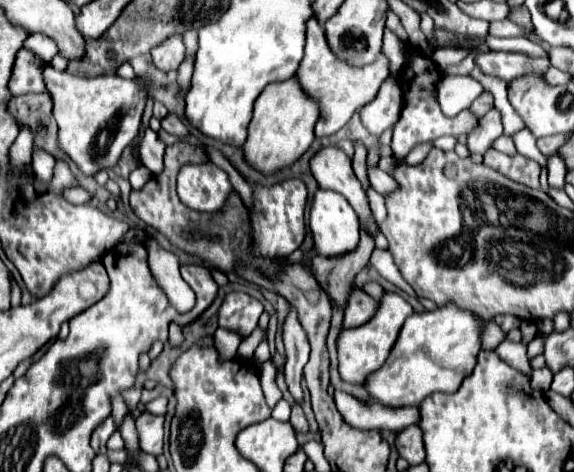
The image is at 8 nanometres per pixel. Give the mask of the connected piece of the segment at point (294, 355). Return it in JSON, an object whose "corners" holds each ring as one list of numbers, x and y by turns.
{"corners":[[291,308,291,314,283,324,283,342,287,348,287,364,283,368,283,376,291,396,295,398,295,402,301,404,303,402,301,376,303,376,303,366,309,360,309,342,307,342,305,330,297,322,295,308]]}

